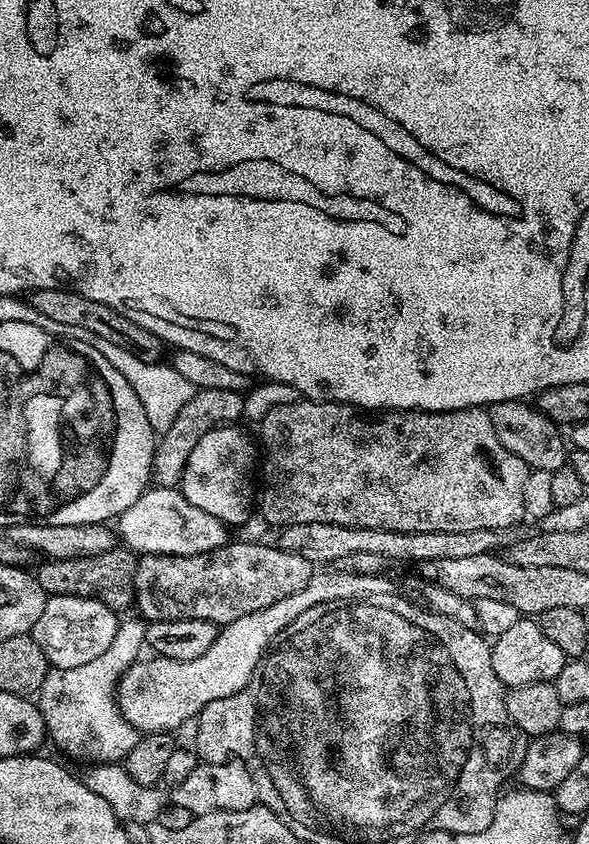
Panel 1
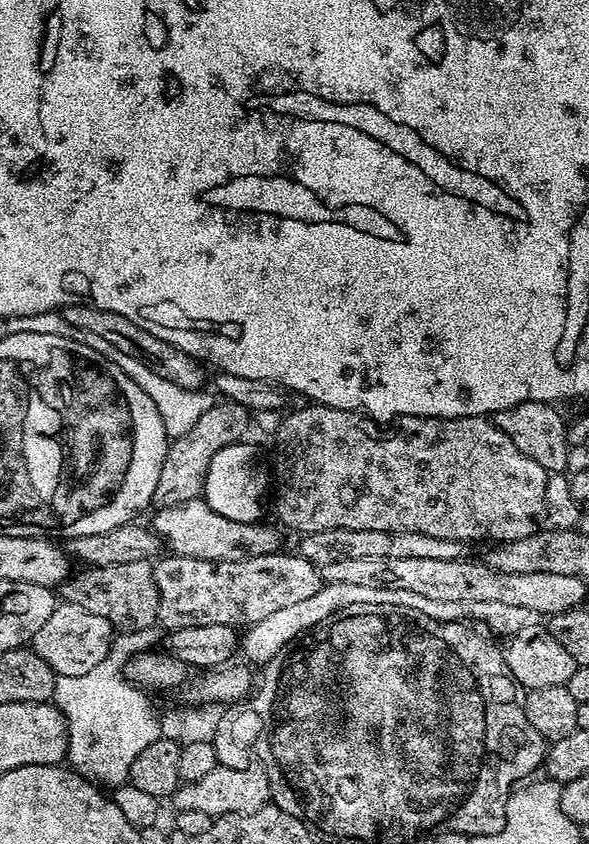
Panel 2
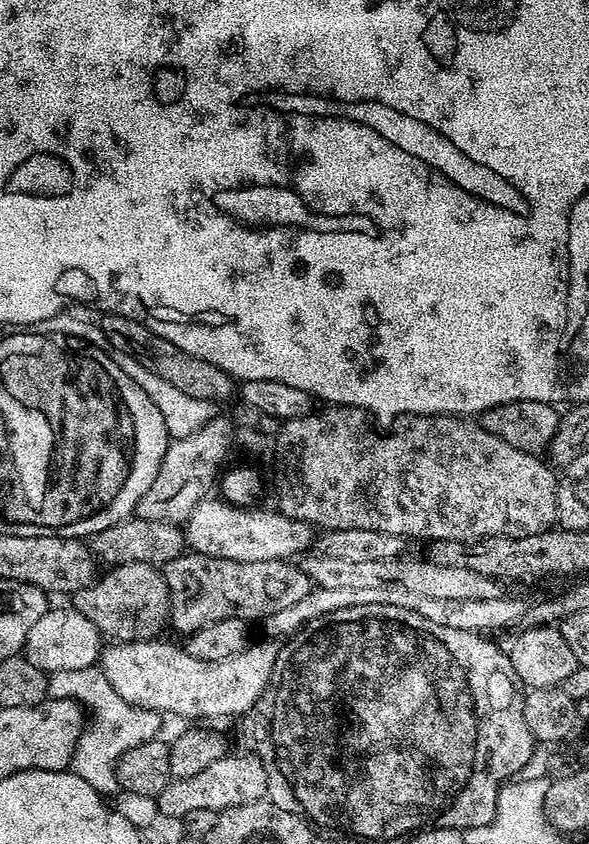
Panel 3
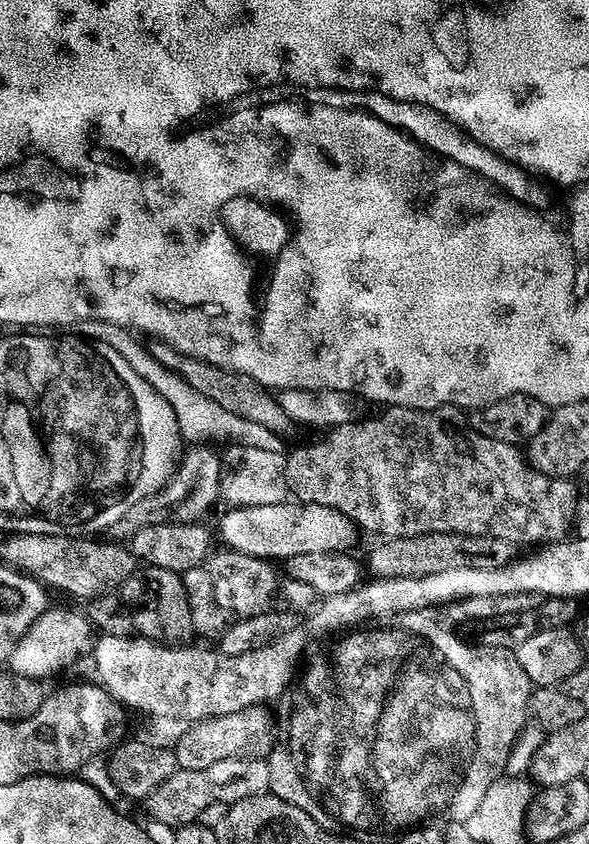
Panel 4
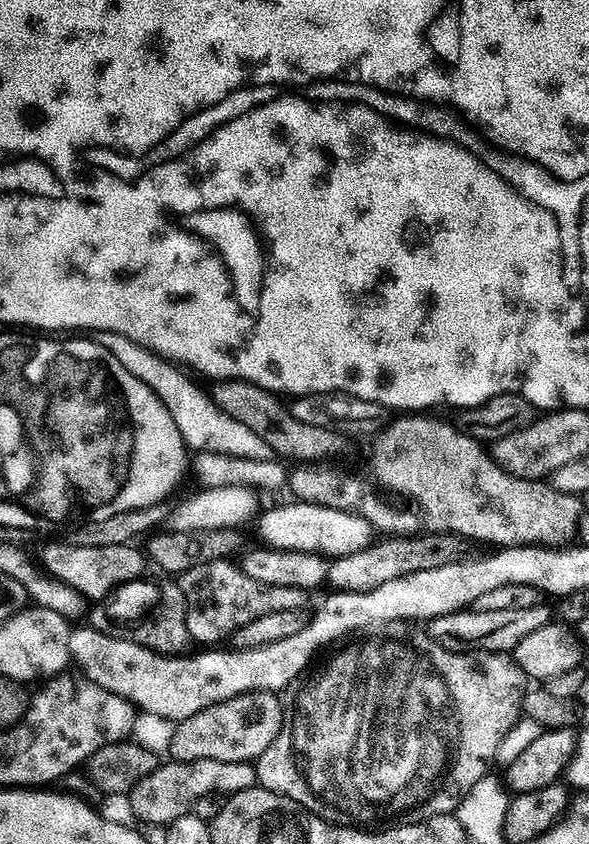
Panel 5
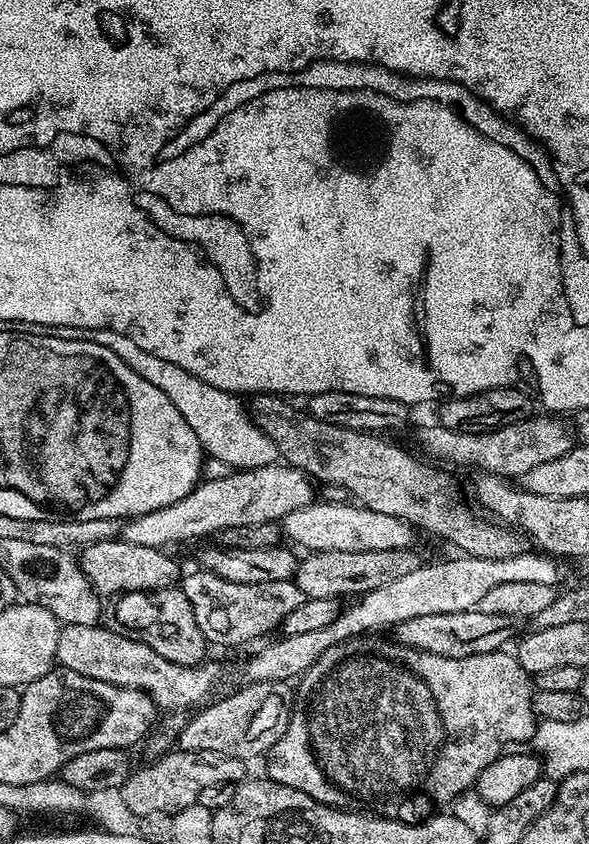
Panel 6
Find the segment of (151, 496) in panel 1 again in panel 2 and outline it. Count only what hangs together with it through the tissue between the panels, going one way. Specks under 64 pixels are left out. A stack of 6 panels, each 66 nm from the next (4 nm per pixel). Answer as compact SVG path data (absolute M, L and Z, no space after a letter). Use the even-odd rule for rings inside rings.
M203 499L186 500L183 504L168 504L152 516L150 527L165 545L178 556L224 560L240 553L275 552L281 547L280 536L264 522L243 524L231 521L210 508Z

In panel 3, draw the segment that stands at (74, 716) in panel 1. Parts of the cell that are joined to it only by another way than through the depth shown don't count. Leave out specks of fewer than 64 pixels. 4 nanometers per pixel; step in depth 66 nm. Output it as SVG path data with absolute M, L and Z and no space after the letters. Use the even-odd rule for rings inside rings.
M93 666L82 670L60 670L47 675L48 695L55 699L69 699L79 702L87 709L92 708L90 721L80 735L78 746L72 755L69 771L76 777L89 783L94 790L103 796L110 796L120 788L119 766L121 760L135 746L155 741L161 728L161 713L149 708L136 707L126 702L110 684L103 671Z

